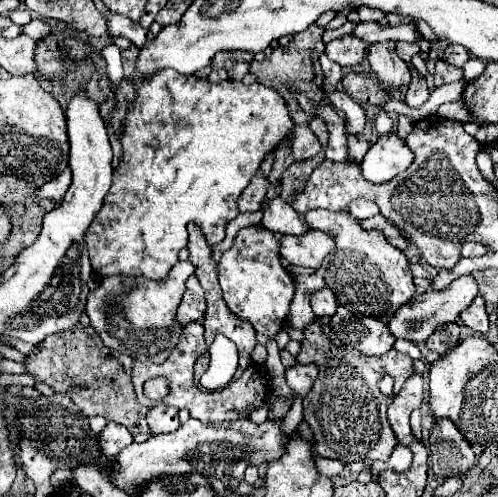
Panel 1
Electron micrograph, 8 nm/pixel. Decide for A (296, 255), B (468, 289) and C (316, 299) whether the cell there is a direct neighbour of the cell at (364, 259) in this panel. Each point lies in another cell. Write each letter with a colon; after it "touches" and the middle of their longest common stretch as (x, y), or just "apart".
A: touches (332, 239)
B: touches (401, 307)
C: touches (333, 294)

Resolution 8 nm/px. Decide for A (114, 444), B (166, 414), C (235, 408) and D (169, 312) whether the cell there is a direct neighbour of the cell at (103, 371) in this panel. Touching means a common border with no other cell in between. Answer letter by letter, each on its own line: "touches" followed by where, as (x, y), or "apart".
A: touches (123, 426)
B: touches (147, 423)
C: touches (134, 388)
D: touches (108, 346)

